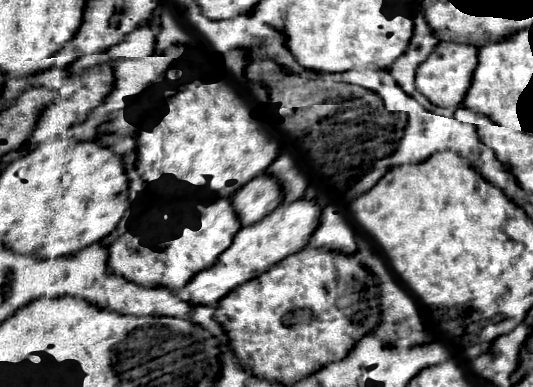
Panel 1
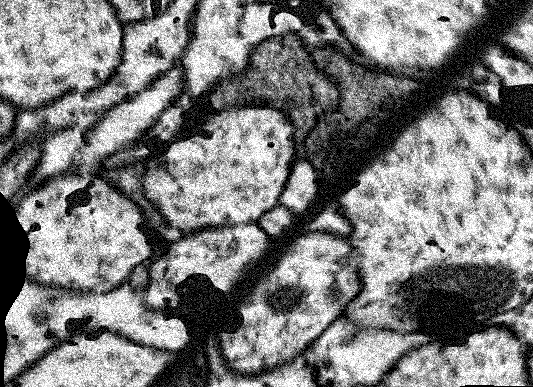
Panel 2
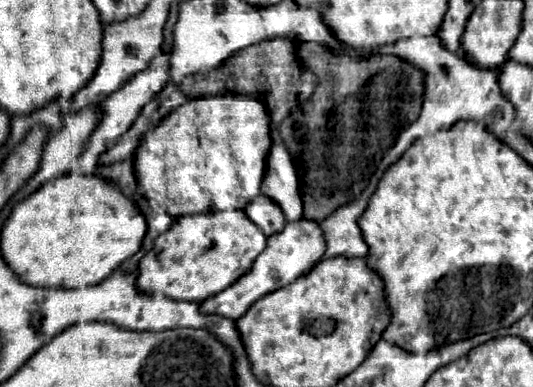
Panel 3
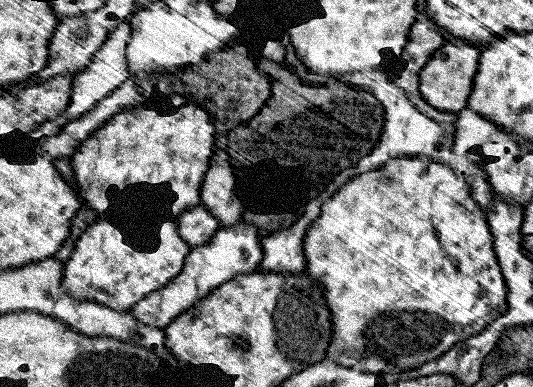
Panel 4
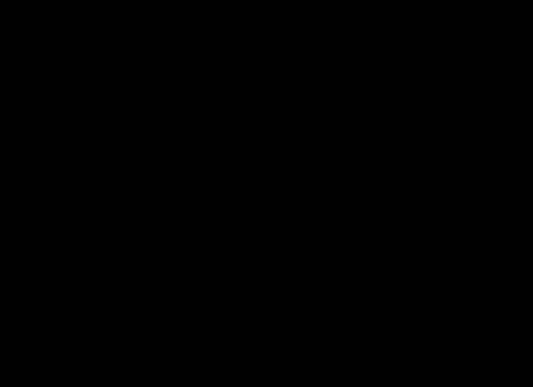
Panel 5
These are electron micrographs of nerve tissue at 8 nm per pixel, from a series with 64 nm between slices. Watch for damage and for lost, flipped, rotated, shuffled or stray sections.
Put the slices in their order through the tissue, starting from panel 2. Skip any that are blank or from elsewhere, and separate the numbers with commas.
2, 3, 1, 4

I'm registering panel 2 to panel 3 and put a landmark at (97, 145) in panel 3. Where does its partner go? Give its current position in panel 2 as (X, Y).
(110, 144)

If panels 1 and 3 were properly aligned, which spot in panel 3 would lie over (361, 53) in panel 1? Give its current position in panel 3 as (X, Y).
(412, 16)

